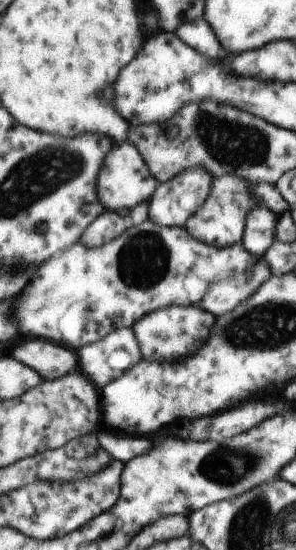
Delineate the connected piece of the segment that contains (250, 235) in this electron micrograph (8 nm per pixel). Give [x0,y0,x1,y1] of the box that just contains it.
[241,205,277,256]

